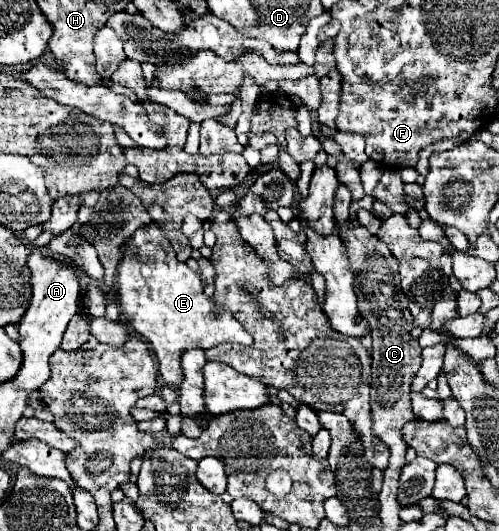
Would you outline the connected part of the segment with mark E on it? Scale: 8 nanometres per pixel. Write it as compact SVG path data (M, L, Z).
M156 223L138 229L126 243L124 259L118 265L118 297L124 323L152 343L160 375L172 387L182 383L180 359L184 351L194 347L206 351L220 343L252 345L252 335L244 331L230 311L214 311L216 303L202 291L202 277L176 259L170 241Z

